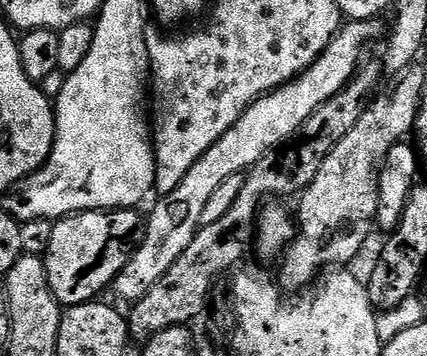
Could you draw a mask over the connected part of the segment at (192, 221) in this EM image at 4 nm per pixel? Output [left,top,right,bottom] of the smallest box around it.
[111,18,386,305]

